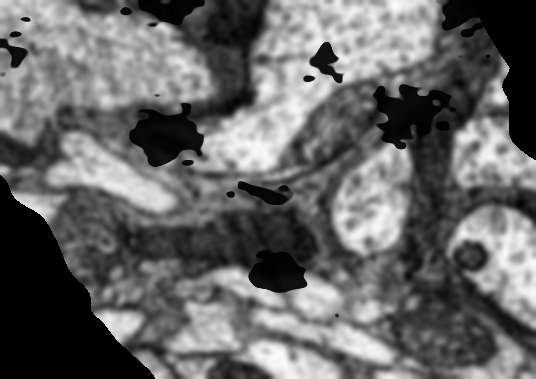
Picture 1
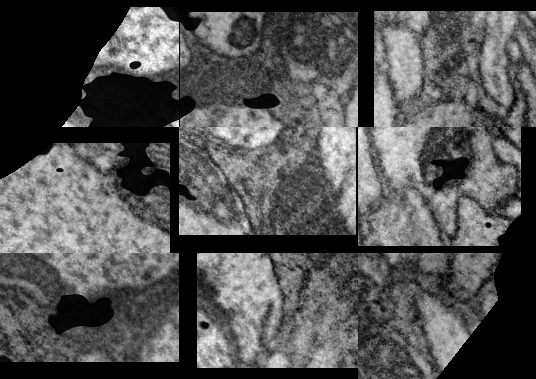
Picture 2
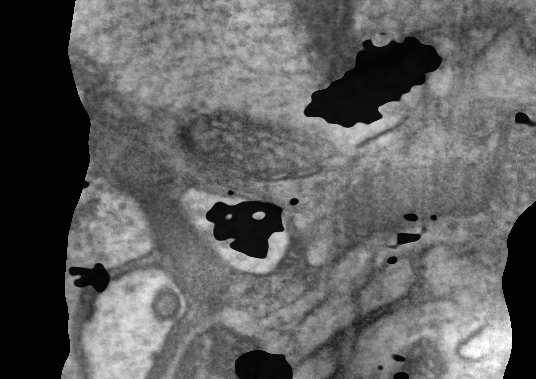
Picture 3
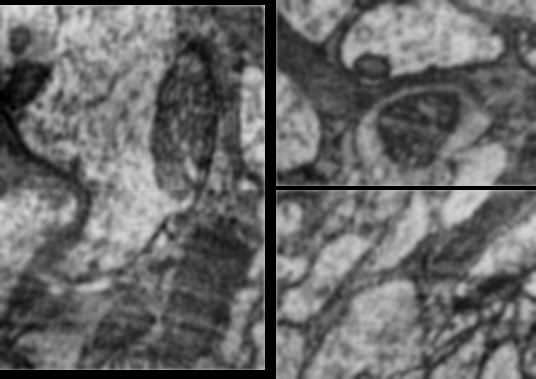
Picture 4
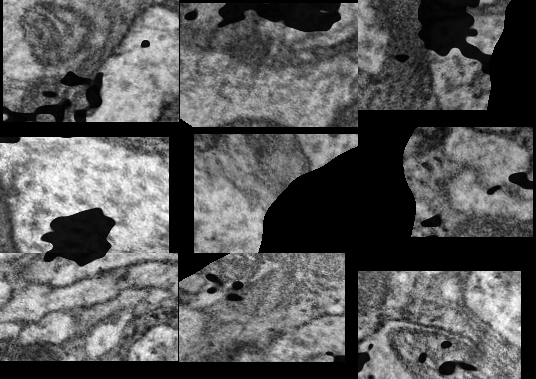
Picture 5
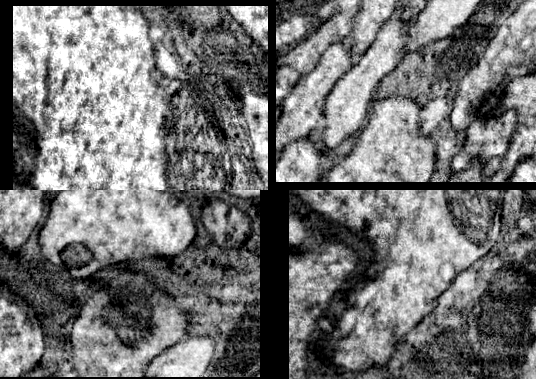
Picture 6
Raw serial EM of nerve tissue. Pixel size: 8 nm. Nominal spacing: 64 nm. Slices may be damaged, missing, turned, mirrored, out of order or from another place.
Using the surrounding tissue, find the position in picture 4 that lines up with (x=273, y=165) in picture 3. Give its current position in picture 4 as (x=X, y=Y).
(x=199, y=144)

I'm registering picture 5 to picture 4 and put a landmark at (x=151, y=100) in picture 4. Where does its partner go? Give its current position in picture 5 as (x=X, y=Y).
(x=123, y=149)

